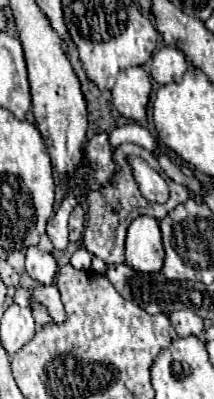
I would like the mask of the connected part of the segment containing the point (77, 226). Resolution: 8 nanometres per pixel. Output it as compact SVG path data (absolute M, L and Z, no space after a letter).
M76 209L76 211L70 215L70 241L72 241L72 243L80 241L82 231L84 231L84 211L82 211L82 209Z

